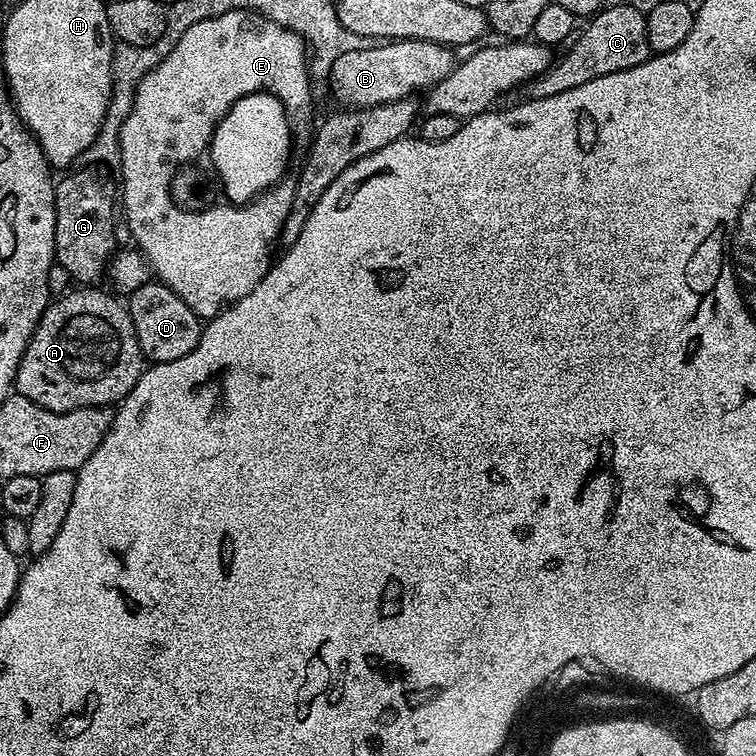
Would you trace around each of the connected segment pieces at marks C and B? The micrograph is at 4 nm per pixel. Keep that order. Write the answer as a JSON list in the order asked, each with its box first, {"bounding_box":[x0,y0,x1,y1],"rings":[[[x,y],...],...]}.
[{"bounding_box":[531,4,653,97],"rings":[[[611,4],[601,8],[587,21],[584,33],[582,28],[579,35],[571,41],[572,49],[561,60],[559,57],[543,76],[537,76],[531,81],[533,97],[553,96],[566,90],[574,90],[574,86],[582,86],[594,78],[630,70],[653,55],[653,50],[648,45],[645,13],[639,12],[632,4]]]},{"bounding_box":[330,40,452,106],"rings":[[[392,40],[381,44],[384,44],[381,48],[349,48],[334,62],[330,83],[337,98],[345,100],[345,105],[371,106],[401,100],[419,88],[431,89],[452,73],[451,47],[432,40]]]}]

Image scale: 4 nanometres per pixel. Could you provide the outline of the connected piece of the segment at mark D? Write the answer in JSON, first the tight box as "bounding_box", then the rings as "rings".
{"bounding_box":[126,279,202,364],"rings":[[[149,279],[148,283],[138,286],[138,290],[127,293],[126,307],[145,361],[152,364],[178,362],[178,358],[190,354],[194,346],[198,346],[202,331],[201,317],[196,316],[194,310],[190,310],[190,306],[186,306],[174,290],[170,290],[170,286],[159,280]]]}

